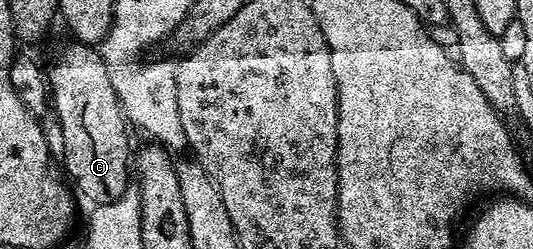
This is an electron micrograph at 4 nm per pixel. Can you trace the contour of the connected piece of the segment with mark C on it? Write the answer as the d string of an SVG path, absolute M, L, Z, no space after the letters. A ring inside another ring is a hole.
M68 41L68 44L59 49L56 61L50 71L48 69L46 78L50 103L64 136L62 164L65 165L67 173L75 179L79 191L91 204L106 204L120 199L132 181L132 149L130 153L130 137L126 134L128 122L122 115L122 104L118 102L111 85L110 72L103 63L101 52L91 45Z

